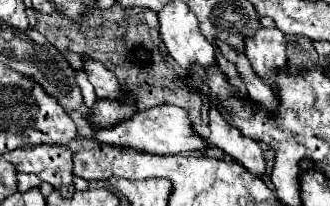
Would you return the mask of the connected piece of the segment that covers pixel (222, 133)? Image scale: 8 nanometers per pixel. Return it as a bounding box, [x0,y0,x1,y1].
[209,108,265,178]

